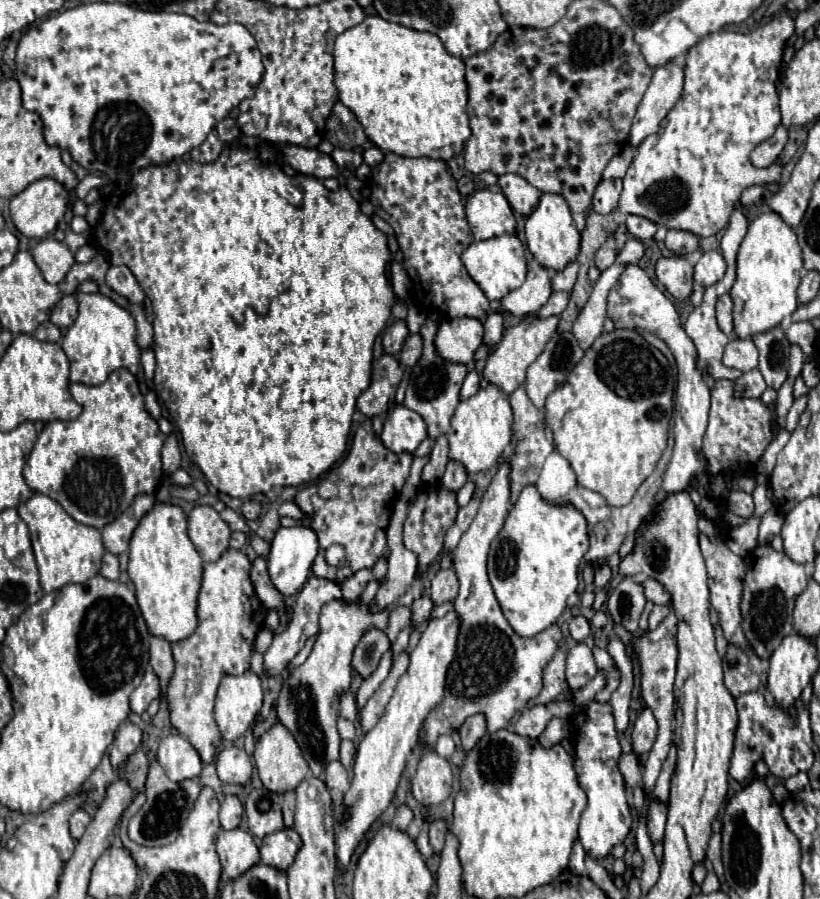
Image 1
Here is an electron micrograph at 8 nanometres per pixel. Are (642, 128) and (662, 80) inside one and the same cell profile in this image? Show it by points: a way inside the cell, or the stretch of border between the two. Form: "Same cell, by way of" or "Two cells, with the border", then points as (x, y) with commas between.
Same cell, by way of (646, 124), (649, 112)

